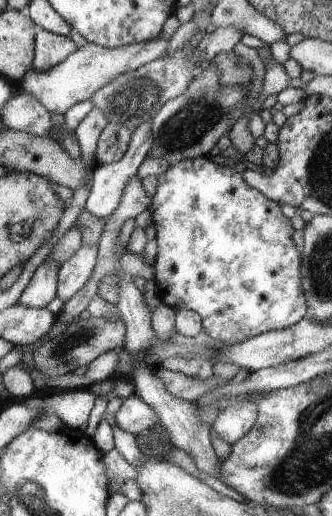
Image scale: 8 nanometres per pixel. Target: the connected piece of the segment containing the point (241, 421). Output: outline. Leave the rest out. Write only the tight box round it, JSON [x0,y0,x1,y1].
[211,399,258,446]

